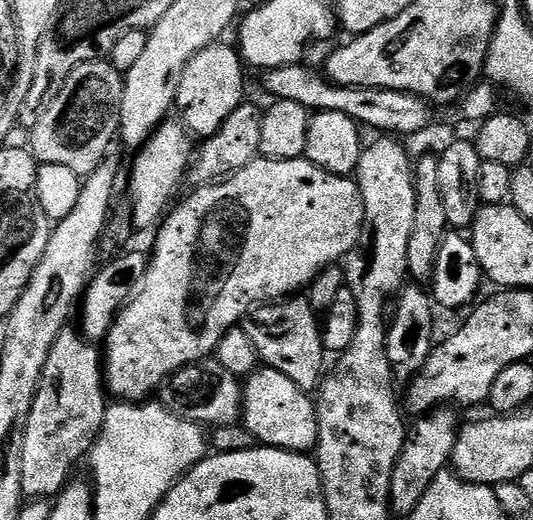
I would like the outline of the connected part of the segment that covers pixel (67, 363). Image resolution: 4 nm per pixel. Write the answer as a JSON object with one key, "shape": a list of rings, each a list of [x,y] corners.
{"shape":[[[68,326],[60,332],[57,342],[53,342],[53,350],[49,350],[49,358],[45,358],[45,370],[41,370],[39,385],[33,398],[33,406],[29,410],[27,425],[23,431],[21,442],[21,486],[24,497],[54,498],[67,487],[71,471],[79,459],[86,457],[95,447],[101,426],[105,422],[105,414],[109,407],[105,395],[105,377],[101,365],[101,352],[92,341],[84,338],[74,327]]]}

